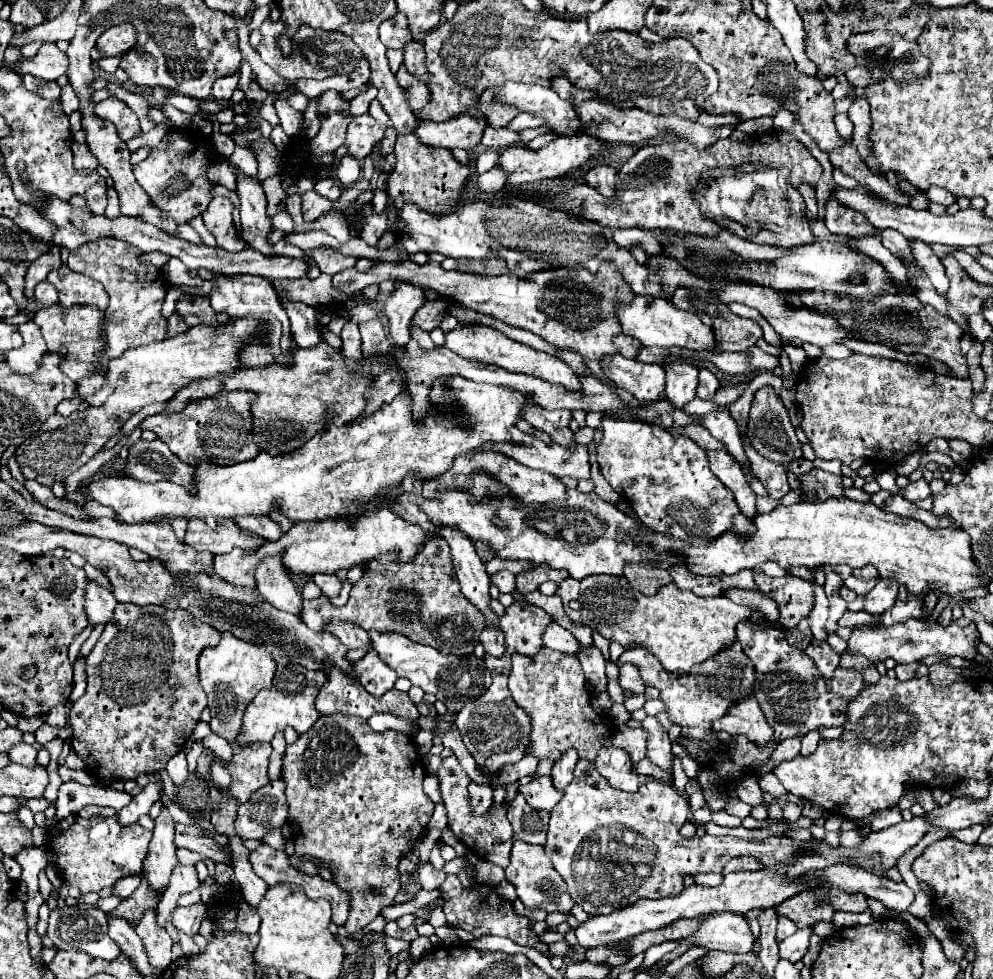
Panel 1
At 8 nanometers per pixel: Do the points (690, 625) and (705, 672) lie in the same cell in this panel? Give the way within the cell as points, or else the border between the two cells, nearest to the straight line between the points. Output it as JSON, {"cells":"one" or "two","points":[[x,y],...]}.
{"cells":"two","points":[[626,649],[644,648],[659,659],[665,670],[689,673],[694,665],[707,661],[707,658],[714,657],[721,650],[731,647],[736,639]]}

